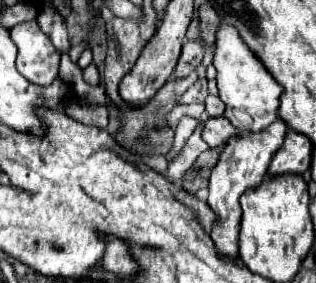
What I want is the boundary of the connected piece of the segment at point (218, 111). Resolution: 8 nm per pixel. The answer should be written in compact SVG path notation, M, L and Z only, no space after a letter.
M207 96L207 114L209 116L223 116L225 106L217 96Z

